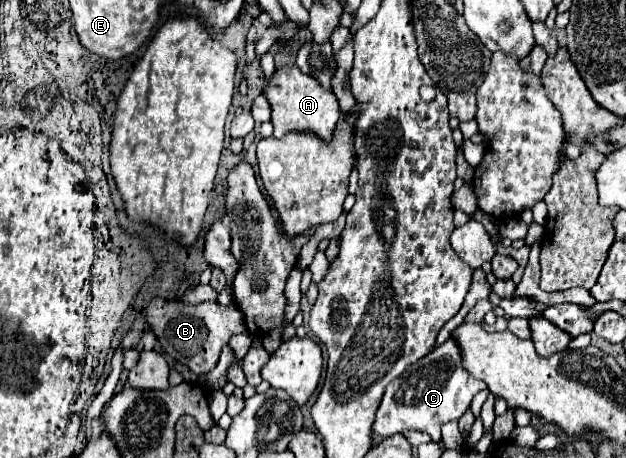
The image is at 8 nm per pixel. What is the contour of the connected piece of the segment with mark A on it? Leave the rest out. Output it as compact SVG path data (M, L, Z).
M285 64L283 68L277 68L271 78L265 80L263 96L269 100L269 106L273 110L271 124L273 124L273 138L281 138L287 132L299 132L299 130L311 130L321 140L331 140L335 124L341 116L339 102L331 90L323 90L321 84L315 82L315 78L309 78L307 74L301 74L295 64Z

